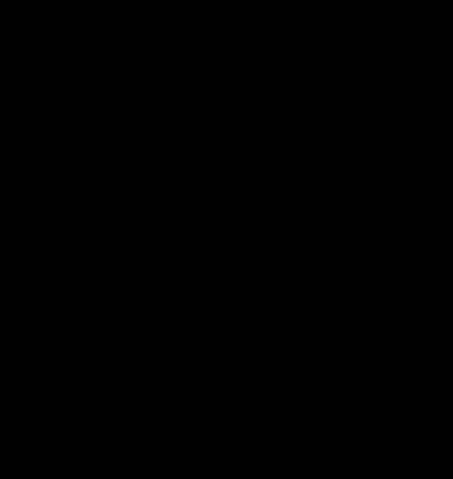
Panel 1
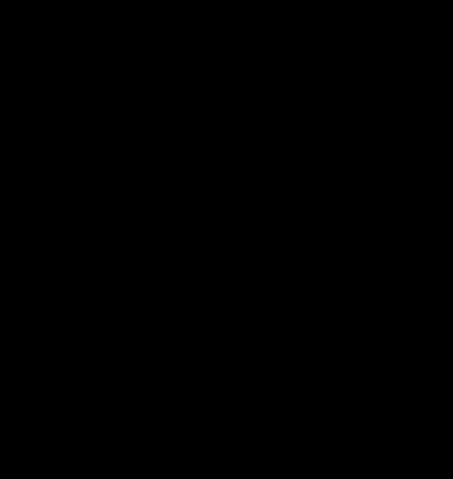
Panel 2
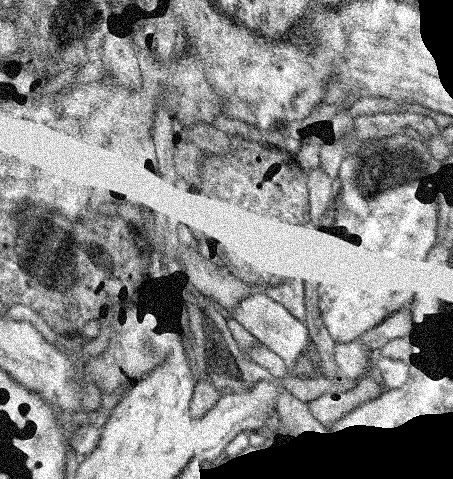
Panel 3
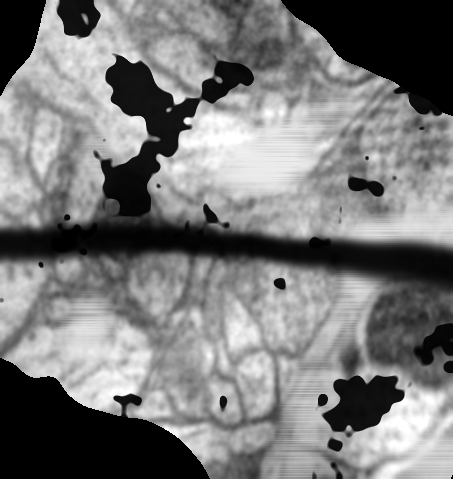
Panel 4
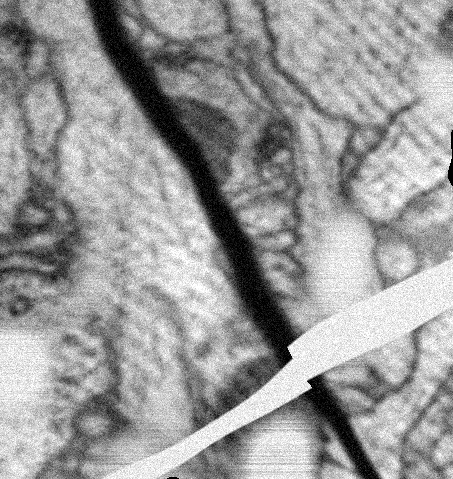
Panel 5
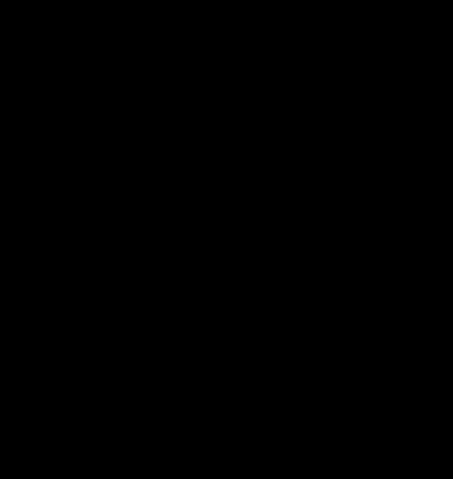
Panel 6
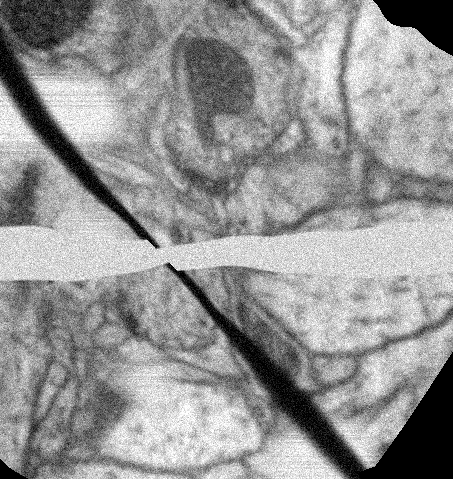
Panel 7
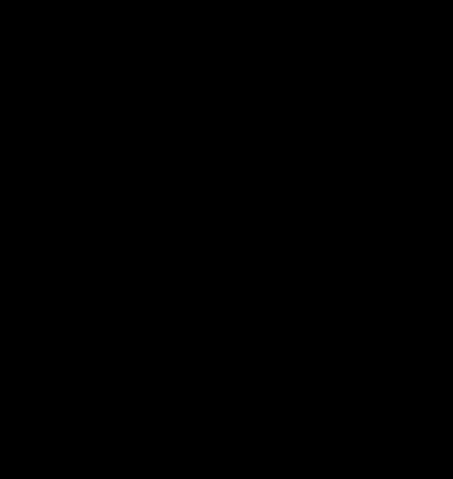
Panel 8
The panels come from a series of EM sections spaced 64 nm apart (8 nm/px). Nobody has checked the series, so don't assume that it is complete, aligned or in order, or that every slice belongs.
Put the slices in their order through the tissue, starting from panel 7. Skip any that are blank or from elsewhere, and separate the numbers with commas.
7, 3, 4, 5

